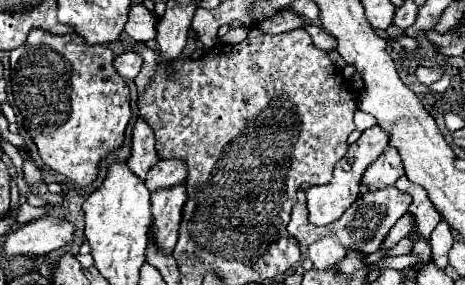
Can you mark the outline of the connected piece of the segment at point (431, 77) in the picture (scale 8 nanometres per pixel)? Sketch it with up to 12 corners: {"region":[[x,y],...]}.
{"region":[[419,67],[415,71],[423,85],[439,81],[445,69]]}

